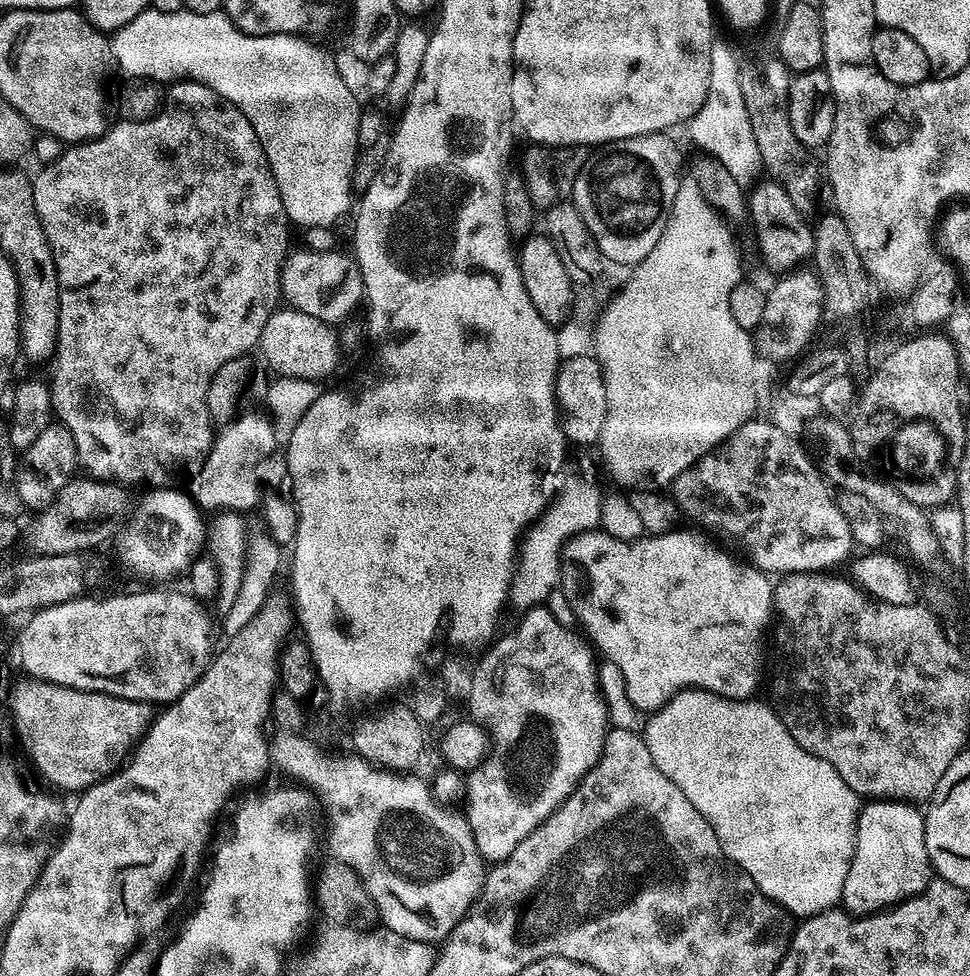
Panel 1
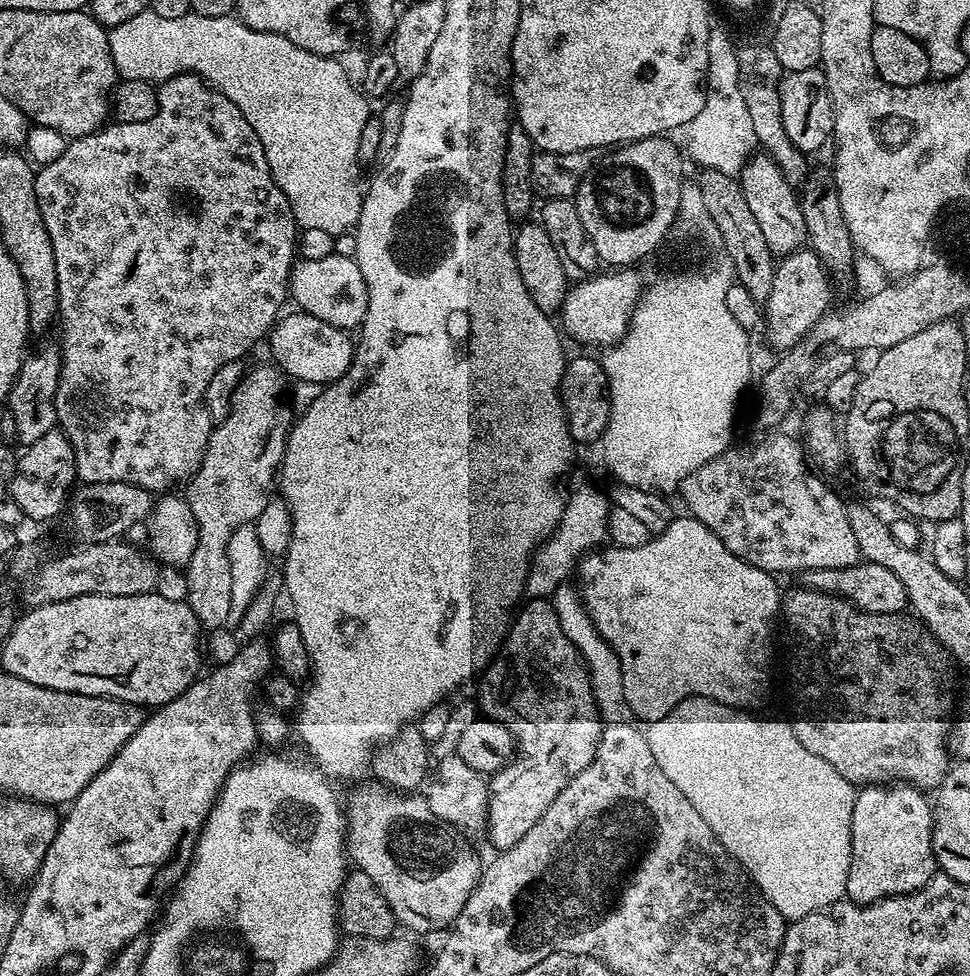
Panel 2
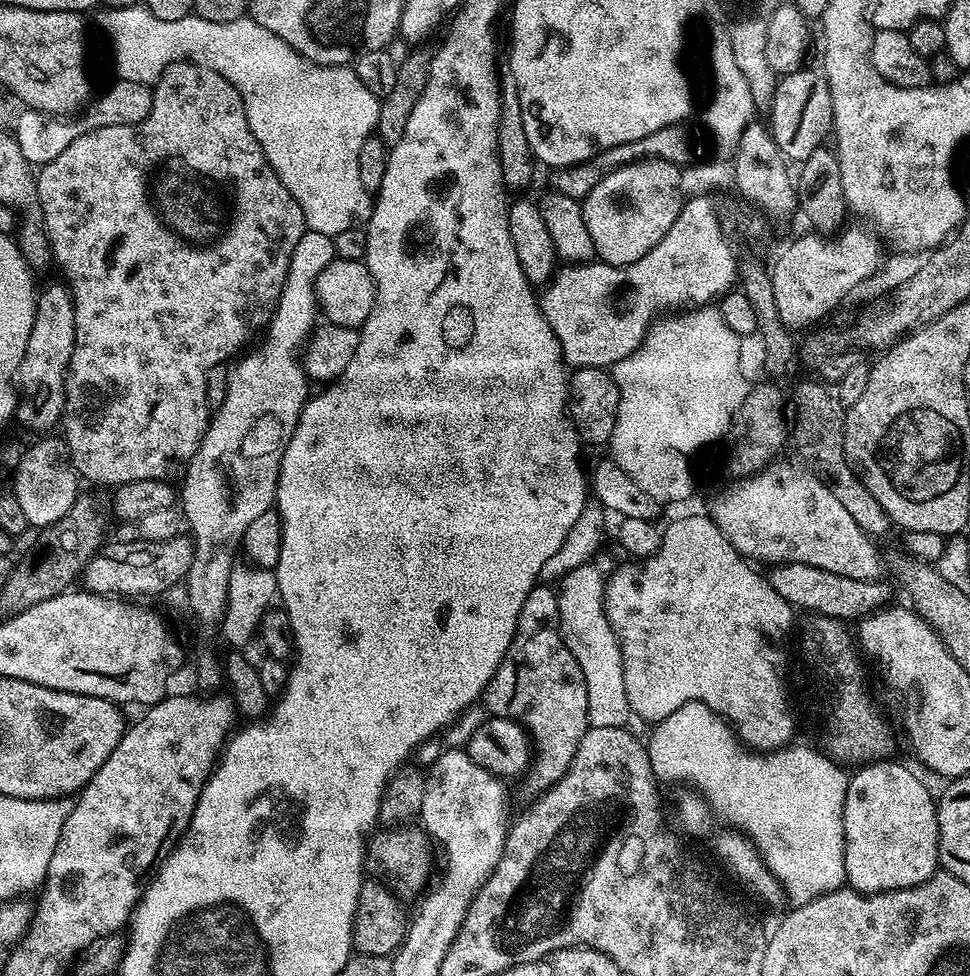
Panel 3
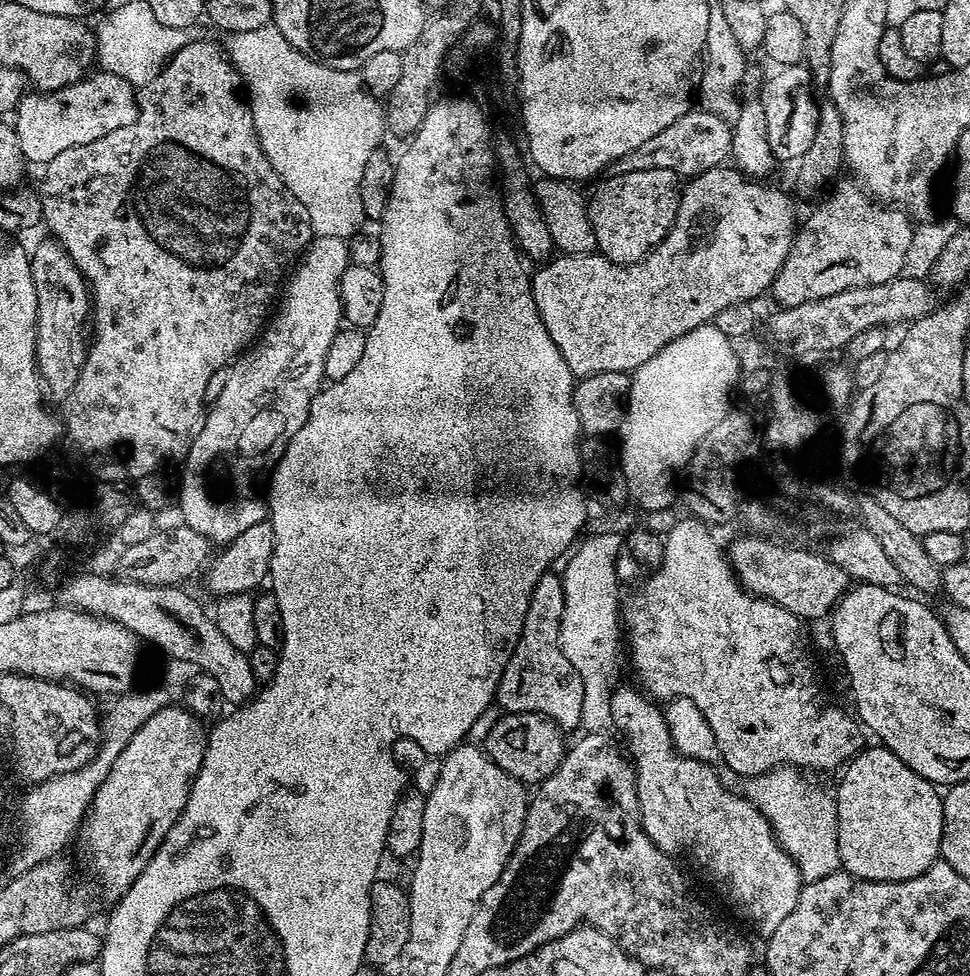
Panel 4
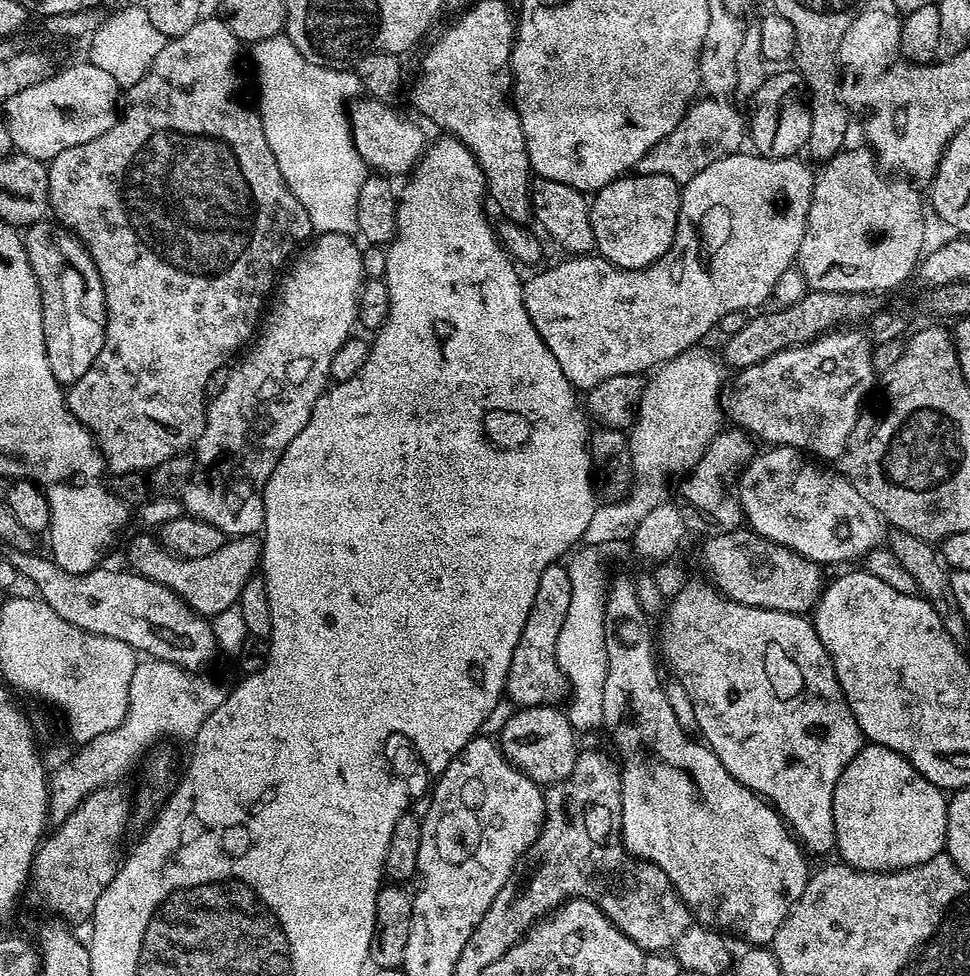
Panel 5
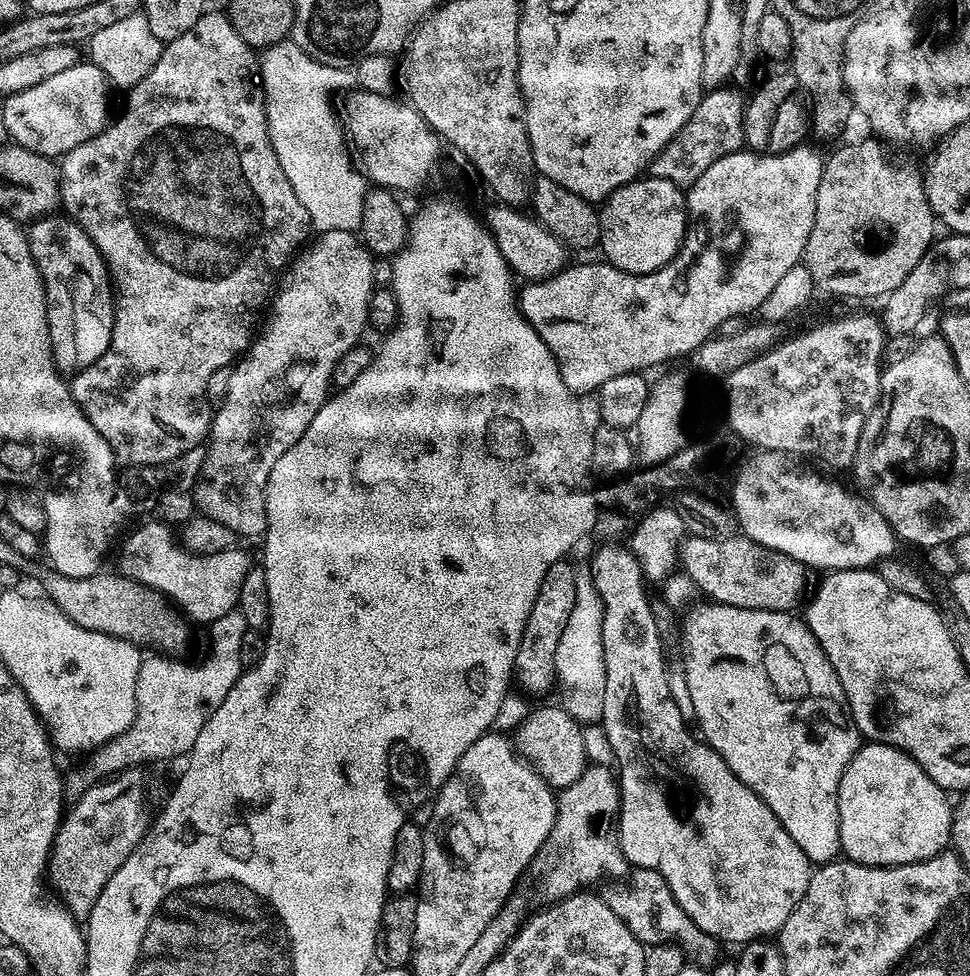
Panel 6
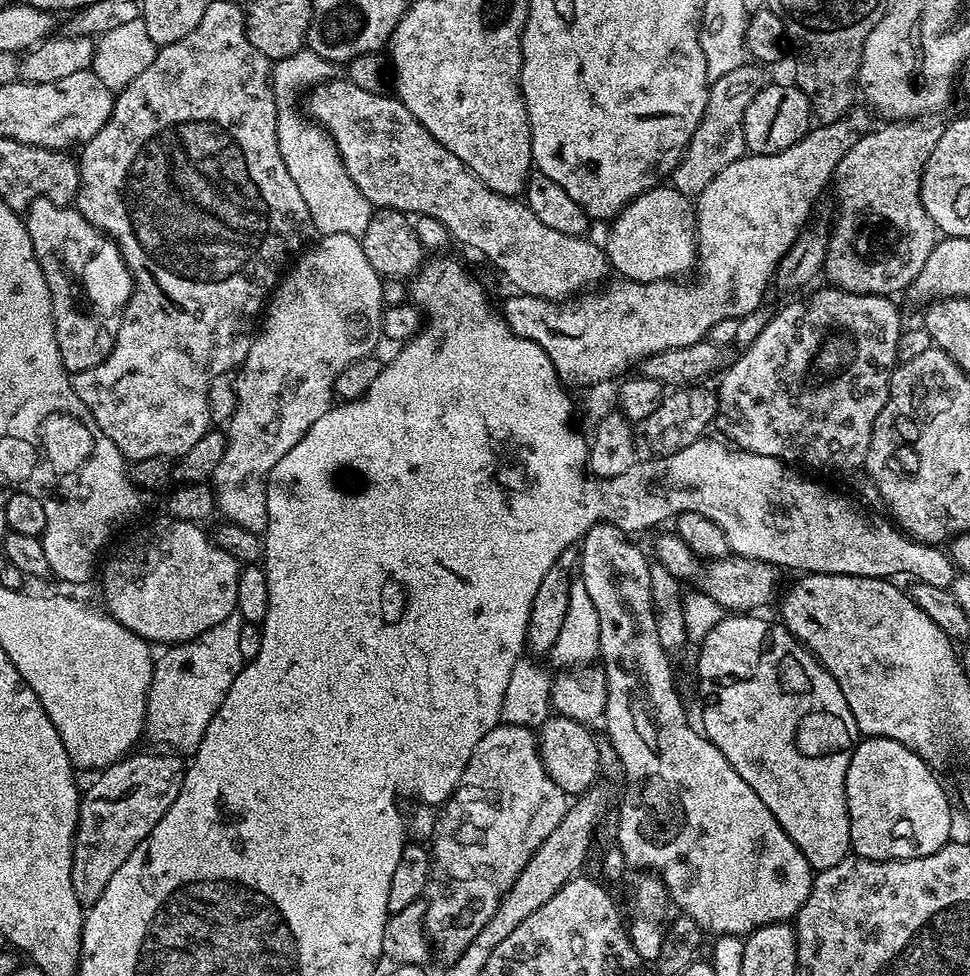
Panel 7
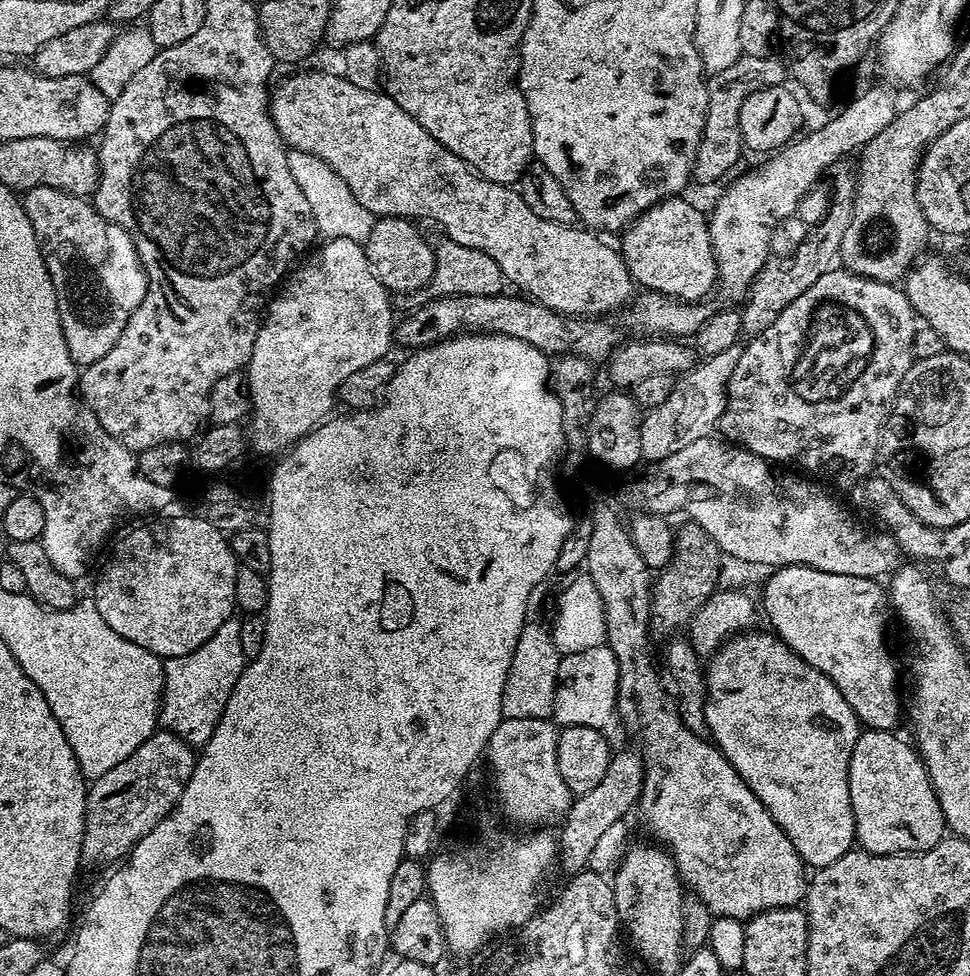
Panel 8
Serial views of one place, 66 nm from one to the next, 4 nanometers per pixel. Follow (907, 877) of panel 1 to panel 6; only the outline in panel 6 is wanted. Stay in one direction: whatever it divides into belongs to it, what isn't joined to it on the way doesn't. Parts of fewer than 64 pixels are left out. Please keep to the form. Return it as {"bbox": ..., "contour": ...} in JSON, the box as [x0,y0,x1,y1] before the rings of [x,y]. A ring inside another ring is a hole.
{"bbox":[838,743,954,868],"contour":[[[865,743],[846,766],[842,782],[838,782],[838,814],[840,818],[840,850],[847,859],[874,866],[893,868],[895,864],[913,864],[928,860],[945,851],[952,839],[954,804],[949,793],[939,788],[901,748],[892,744]]]}

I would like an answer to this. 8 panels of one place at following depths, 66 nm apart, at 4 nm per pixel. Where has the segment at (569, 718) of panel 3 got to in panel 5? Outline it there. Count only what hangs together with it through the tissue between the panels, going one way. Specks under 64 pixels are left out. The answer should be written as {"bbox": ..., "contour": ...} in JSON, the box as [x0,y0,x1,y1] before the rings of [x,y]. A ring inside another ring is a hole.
{"bbox":[506,563,570,708],"contour":[[[559,563],[551,564],[538,581],[534,606],[530,606],[530,618],[526,618],[526,626],[522,626],[522,638],[518,638],[518,646],[510,662],[506,696],[513,705],[520,708],[556,706],[561,703],[560,699],[563,701],[569,695],[569,682],[556,661],[555,646],[570,607],[570,596],[570,574],[567,567]]]}

